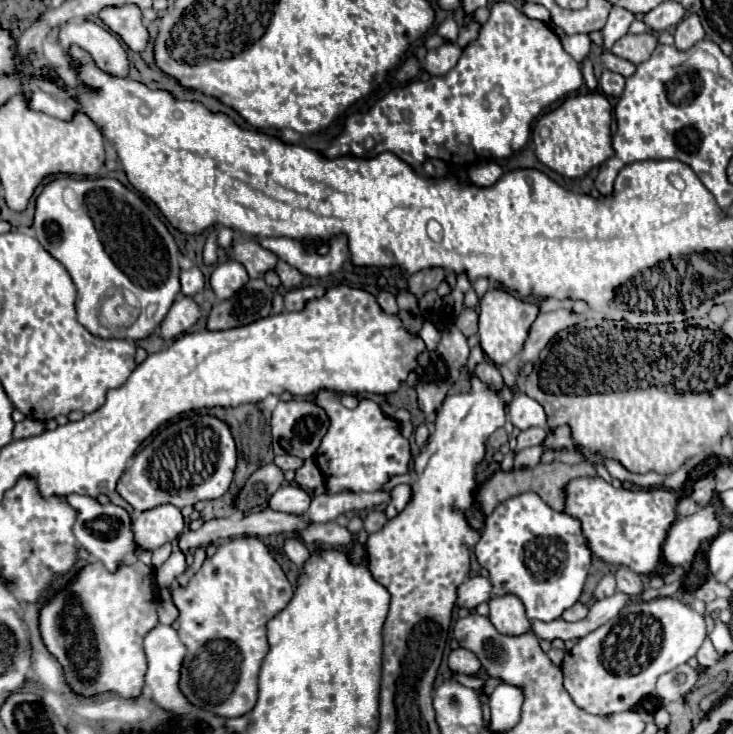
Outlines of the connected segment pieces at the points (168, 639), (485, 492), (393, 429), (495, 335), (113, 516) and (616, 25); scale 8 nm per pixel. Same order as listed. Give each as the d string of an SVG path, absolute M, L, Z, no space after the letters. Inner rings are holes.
M158 624L148 636L144 638L144 650L148 656L148 672L146 672L146 684L152 690L152 698L160 708L168 708L168 712L176 712L178 716L188 716L194 714L196 708L188 702L188 698L180 692L180 664L186 656L186 648L180 642L176 630L172 626Z
M550 462L550 464L538 464L534 468L520 468L520 470L510 470L510 472L498 470L486 482L482 482L476 488L474 502L478 504L478 508L482 510L484 516L490 516L502 500L508 500L508 498L524 494L524 492L536 492L550 508L560 512L564 508L564 490L562 490L562 486L566 486L568 480L580 478L580 476L596 476L594 466L590 462L580 462L580 464L574 464L574 466L562 464L562 462Z
M316 392L314 402L328 412L330 428L316 450L316 464L324 474L326 494L340 492L376 492L390 478L406 474L410 468L410 442L400 434L400 424L386 416L374 400L362 398L356 408L340 404L336 392Z
M492 288L486 292L486 296L480 302L478 336L480 336L482 352L492 360L492 364L502 366L518 356L518 352L522 350L522 346L528 338L528 330L530 330L532 322L536 320L536 314L538 314L536 304L514 298L510 292L502 290L502 288Z
M68 494L66 502L76 508L76 524L72 526L72 532L78 540L80 546L84 546L96 560L100 560L110 572L114 572L122 562L124 554L134 552L134 540L132 540L132 522L130 516L124 508L114 506L114 504L98 504L90 496L80 496L80 494Z
M614 6L614 8L610 10L608 22L606 22L606 26L600 30L600 32L602 32L602 38L604 38L604 50L612 48L612 44L614 44L618 38L622 38L624 34L628 34L628 26L630 26L632 20L634 20L634 14L628 12L628 10L624 10L624 8Z

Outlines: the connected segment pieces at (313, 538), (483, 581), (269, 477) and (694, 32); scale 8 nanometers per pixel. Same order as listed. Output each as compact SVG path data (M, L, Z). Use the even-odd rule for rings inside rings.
M336 522L326 524L306 524L296 536L306 544L326 544L326 546L350 546L354 542L354 536L338 526Z
M484 576L468 578L456 590L456 594L458 594L456 604L464 606L468 610L474 610L480 602L490 600L490 592L492 592L492 584L490 584L488 578L484 578Z
M266 464L258 468L242 488L238 496L238 508L250 510L254 506L264 506L268 498L284 484L284 472L276 464Z
M686 14L684 20L676 26L676 32L674 32L674 46L682 52L690 50L696 42L700 42L704 38L704 30L702 30L702 24L700 24L700 18L698 14Z

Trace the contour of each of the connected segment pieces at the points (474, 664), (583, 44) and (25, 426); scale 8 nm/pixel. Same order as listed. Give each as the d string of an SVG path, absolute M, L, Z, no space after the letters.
M458 648L458 650L450 652L448 666L450 666L452 672L460 672L460 674L468 674L468 676L474 676L474 674L480 672L478 658L464 648Z
M574 34L574 36L566 36L562 40L562 46L564 50L576 60L576 62L582 62L588 52L590 52L590 46L592 46L592 40L588 34Z
M26 418L22 422L16 424L14 428L14 438L20 440L20 438L30 438L30 436L38 436L44 432L44 424L40 420L32 420L32 418Z

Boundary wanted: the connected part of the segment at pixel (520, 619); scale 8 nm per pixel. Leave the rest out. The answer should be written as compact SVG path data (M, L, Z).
M512 594L492 598L488 618L496 626L496 630L506 636L520 636L532 630L532 622L524 612L522 600Z

